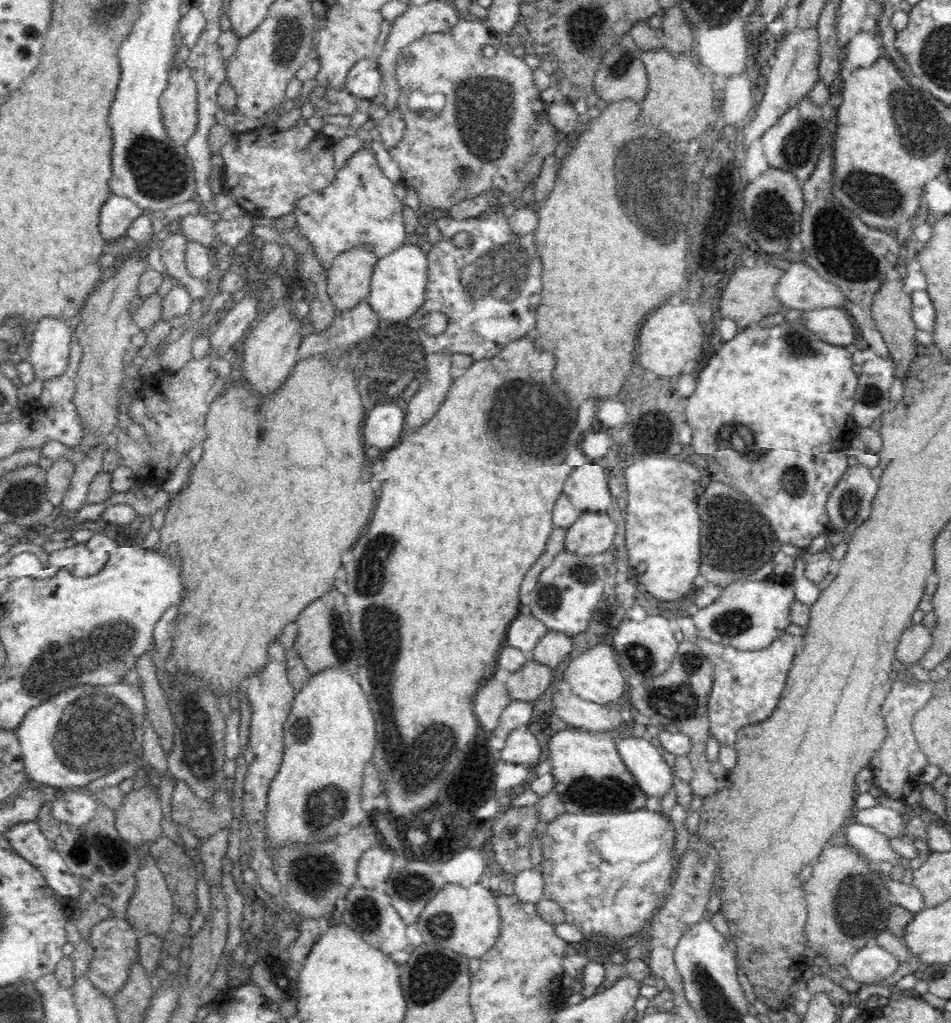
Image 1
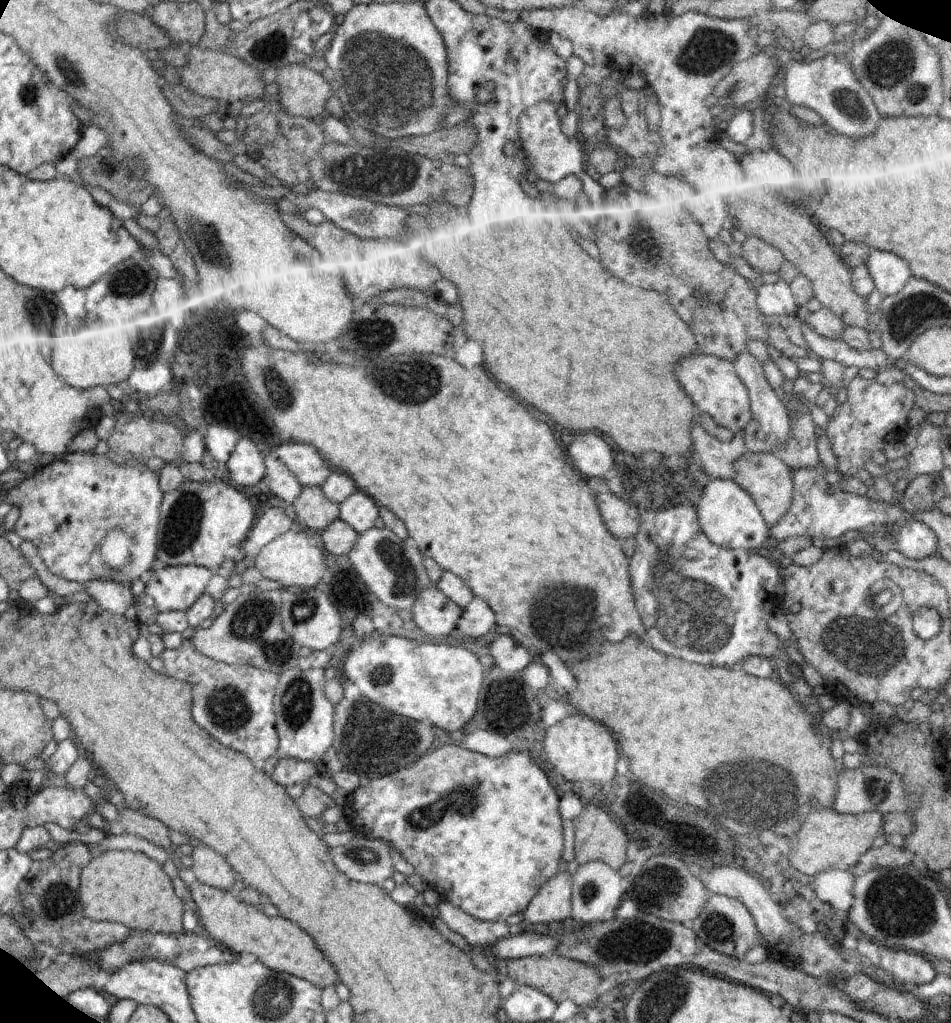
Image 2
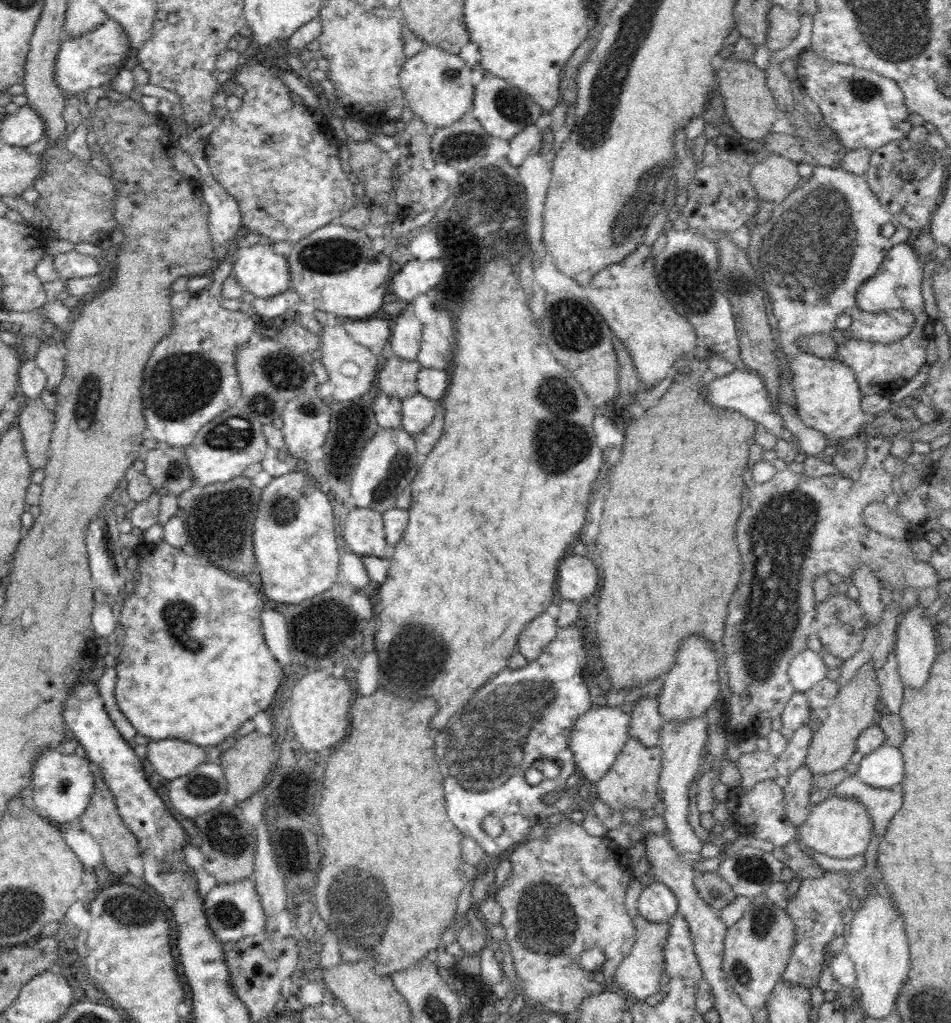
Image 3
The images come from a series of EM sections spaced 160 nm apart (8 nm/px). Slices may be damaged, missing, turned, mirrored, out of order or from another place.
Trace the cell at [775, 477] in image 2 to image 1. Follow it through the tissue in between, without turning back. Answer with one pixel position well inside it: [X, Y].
[348, 276]

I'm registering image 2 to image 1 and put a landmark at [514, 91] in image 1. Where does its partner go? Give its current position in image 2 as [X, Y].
[868, 684]

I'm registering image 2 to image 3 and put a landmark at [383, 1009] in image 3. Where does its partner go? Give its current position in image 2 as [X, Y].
[873, 830]

